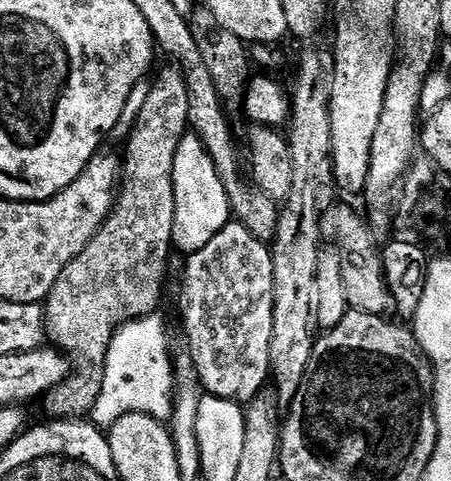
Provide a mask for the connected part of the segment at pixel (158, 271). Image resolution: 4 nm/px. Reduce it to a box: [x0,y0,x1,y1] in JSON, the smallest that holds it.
[44,65,190,421]

